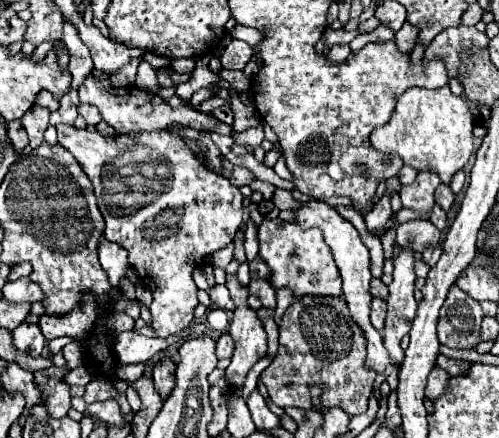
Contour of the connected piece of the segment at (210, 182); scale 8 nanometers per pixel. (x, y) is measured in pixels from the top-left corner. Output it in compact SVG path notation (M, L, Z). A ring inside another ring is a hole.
M60 124L56 126L58 128L58 142L68 148L72 152L72 156L78 160L78 164L82 166L82 170L86 172L86 176L90 178L92 186L94 186L94 194L98 198L98 208L104 216L104 222L106 222L106 228L104 228L104 236L110 240L110 242L116 242L120 244L122 248L128 250L128 262L130 266L138 272L138 278L152 290L152 296L154 296L154 302L150 304L150 312L152 312L152 330L156 334L156 338L168 338L172 334L180 334L184 328L190 326L192 318L194 318L194 308L198 304L198 288L192 280L192 272L196 266L204 264L206 258L210 254L214 254L216 250L222 250L226 248L230 242L234 242L234 236L236 232L240 230L240 224L242 224L242 194L238 188L234 188L224 176L216 176L214 172L210 172L200 160L198 156L186 146L186 142L178 136L178 134L172 134L168 130L156 130L156 132L140 132L136 138L134 136L128 136L128 134L114 134L114 136L102 136L100 132L96 130L78 130L70 124Z

